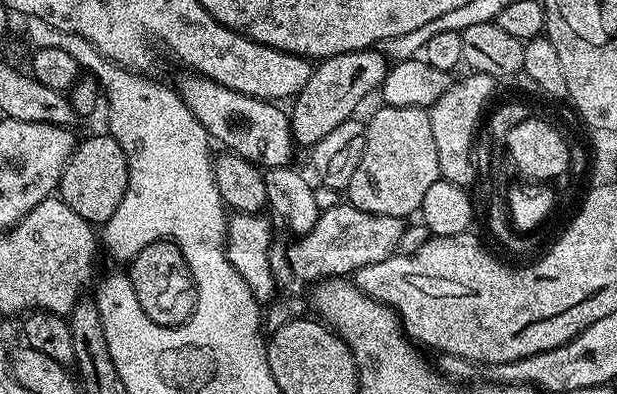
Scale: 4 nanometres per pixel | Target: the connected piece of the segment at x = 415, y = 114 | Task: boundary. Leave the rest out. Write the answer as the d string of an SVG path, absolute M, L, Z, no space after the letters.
M385 104L379 107L379 110L366 122L364 156L360 156L360 164L356 172L352 172L352 180L344 194L345 197L350 197L347 198L349 205L360 208L364 212L372 212L380 216L396 216L406 220L409 219L409 214L417 215L421 211L422 201L428 188L432 188L432 184L440 180L436 160L436 140L432 140L430 116L423 107L396 108Z

